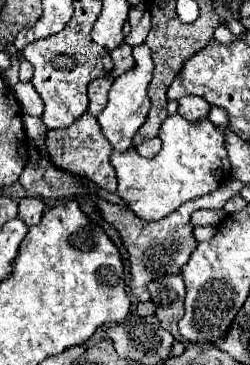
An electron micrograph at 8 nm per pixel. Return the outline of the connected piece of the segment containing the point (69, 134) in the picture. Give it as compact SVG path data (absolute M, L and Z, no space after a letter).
M102 76L100 80L94 80L92 84L88 84L88 96L90 96L88 110L72 126L68 126L64 130L48 130L46 132L46 150L48 150L50 162L56 168L72 172L80 178L88 178L90 182L94 182L98 188L102 188L106 192L116 192L118 182L116 182L114 166L110 164L110 154L114 148L108 144L106 136L100 132L98 114L104 110L112 82L114 82L112 76Z

